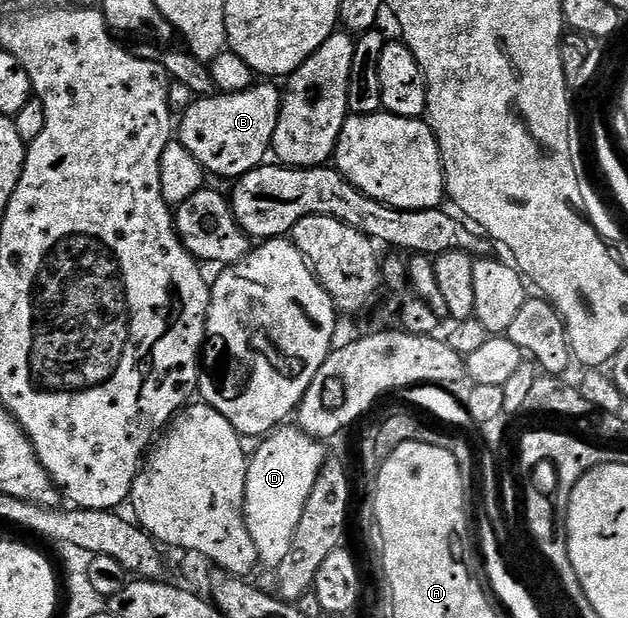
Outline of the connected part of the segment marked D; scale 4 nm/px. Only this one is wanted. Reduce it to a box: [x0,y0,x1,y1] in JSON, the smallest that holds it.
[246,426,328,566]

